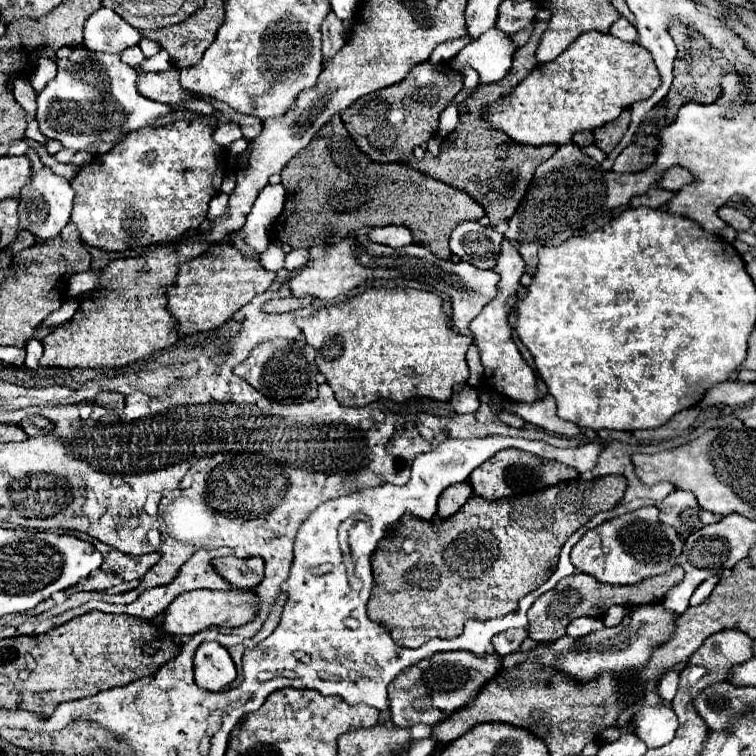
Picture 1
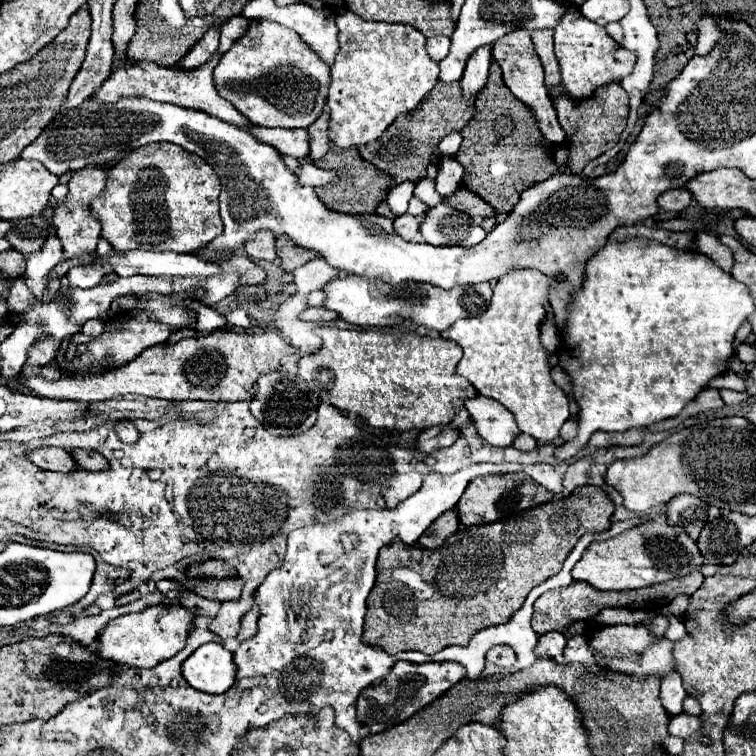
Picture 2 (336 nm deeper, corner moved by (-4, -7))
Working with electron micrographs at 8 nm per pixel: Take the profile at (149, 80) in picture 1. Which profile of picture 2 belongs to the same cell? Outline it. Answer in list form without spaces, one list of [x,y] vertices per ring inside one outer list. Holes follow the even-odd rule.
[[[248,126],[244,128],[256,140],[274,146],[280,154],[288,154],[292,158],[304,160],[310,152],[308,148],[308,132],[306,130],[284,130],[284,128],[264,128],[264,126]]]

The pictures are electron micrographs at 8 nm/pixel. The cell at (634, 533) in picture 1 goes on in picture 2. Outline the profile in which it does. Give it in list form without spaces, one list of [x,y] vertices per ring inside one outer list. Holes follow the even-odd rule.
[[[660,516],[654,522],[638,524],[604,542],[592,542],[584,550],[582,560],[572,568],[572,578],[588,582],[598,590],[632,590],[682,578],[700,564],[704,564],[704,558],[696,542],[684,530],[670,526],[666,516]]]

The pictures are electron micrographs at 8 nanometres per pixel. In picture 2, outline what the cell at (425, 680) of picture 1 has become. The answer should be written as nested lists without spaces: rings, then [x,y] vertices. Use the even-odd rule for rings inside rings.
[[[396,662],[392,672],[384,678],[384,684],[366,688],[360,694],[358,700],[358,720],[370,728],[372,734],[384,732],[396,724],[406,722],[410,716],[414,716],[418,710],[434,702],[438,696],[442,696],[446,690],[450,690],[454,684],[458,684],[466,676],[466,668],[458,662],[426,662],[426,664],[414,664],[414,662]]]

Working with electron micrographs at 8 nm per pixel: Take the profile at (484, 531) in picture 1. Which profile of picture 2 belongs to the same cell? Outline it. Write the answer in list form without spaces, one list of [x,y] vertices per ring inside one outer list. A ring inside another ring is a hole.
[[[584,486],[574,490],[566,498],[558,498],[536,508],[524,510],[512,518],[504,518],[492,524],[462,526],[454,532],[444,546],[426,550],[418,544],[408,546],[402,540],[394,540],[384,546],[376,562],[376,584],[368,596],[368,612],[362,640],[370,646],[378,646],[388,654],[404,650],[418,650],[424,654],[436,654],[446,646],[466,646],[478,630],[486,626],[506,624],[512,614],[524,604],[528,592],[558,574],[564,558],[574,544],[588,532],[608,530],[612,524],[614,502],[604,490],[596,486]]]

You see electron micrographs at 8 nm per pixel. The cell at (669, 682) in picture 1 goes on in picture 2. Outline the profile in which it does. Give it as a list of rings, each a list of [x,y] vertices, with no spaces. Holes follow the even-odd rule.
[[[670,672],[662,678],[662,688],[660,688],[660,700],[662,706],[670,716],[676,716],[682,712],[682,702],[686,698],[686,692],[682,688],[682,678],[678,672]]]

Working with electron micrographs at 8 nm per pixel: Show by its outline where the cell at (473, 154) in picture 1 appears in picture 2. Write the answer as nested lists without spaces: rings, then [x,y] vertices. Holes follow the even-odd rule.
[[[492,62],[486,86],[476,96],[476,114],[460,130],[462,146],[454,158],[464,166],[462,186],[488,200],[498,216],[512,212],[524,190],[558,172],[552,158],[554,146],[540,134],[536,124],[534,110],[510,92],[504,84],[502,68]]]

